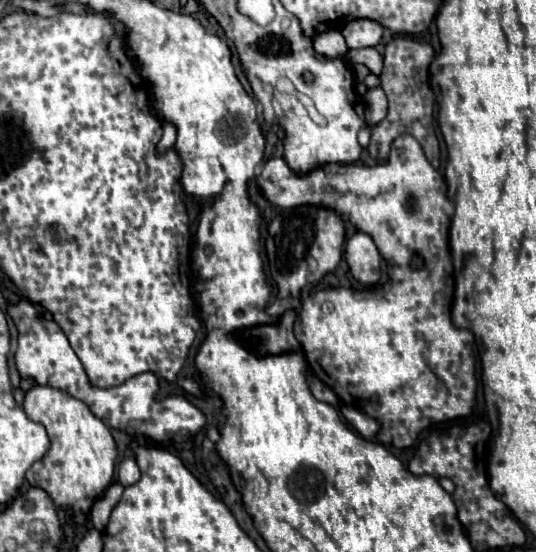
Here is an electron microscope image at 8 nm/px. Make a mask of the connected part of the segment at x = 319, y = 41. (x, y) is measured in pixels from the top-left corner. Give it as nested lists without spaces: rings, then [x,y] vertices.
[[[328,30],[312,37],[316,53],[324,57],[344,57],[348,51],[344,37],[339,30]]]

